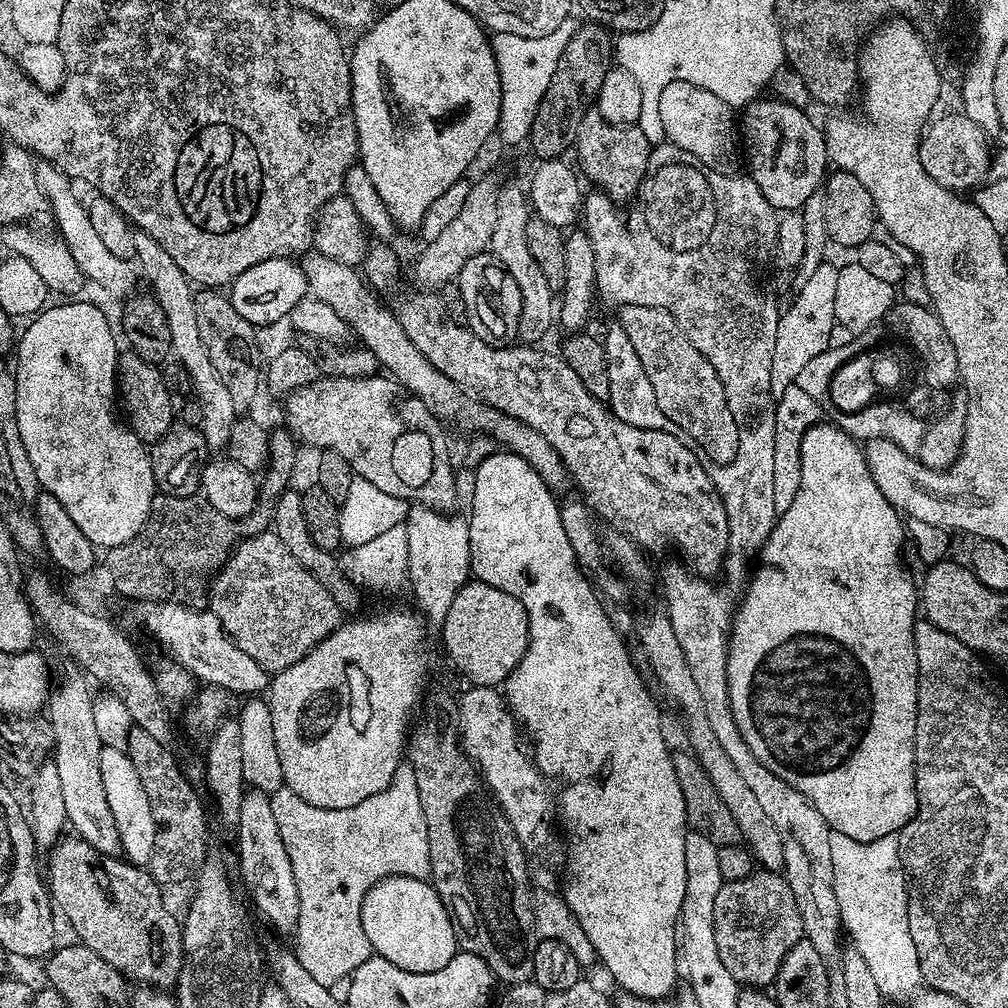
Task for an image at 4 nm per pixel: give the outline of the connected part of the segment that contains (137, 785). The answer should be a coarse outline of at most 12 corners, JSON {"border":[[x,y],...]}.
{"border":[[101,747],[123,855],[147,866],[156,823],[125,749]]}

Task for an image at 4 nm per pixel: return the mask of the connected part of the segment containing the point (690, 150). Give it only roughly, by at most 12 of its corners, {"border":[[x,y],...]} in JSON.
{"border":[[681,80],[658,98],[667,143],[711,172],[741,167],[733,109]]}

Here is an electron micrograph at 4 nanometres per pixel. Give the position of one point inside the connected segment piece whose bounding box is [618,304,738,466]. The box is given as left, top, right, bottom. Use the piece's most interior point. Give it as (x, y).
(685, 385)

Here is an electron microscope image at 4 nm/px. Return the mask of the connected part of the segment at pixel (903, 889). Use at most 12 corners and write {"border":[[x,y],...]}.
{"border":[[830,831],[843,931],[889,1001],[921,991],[899,835]]}

